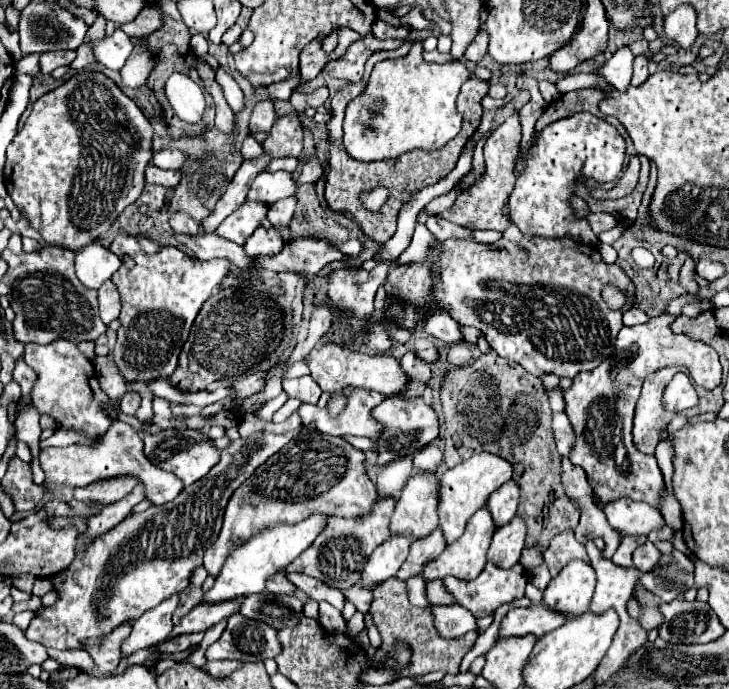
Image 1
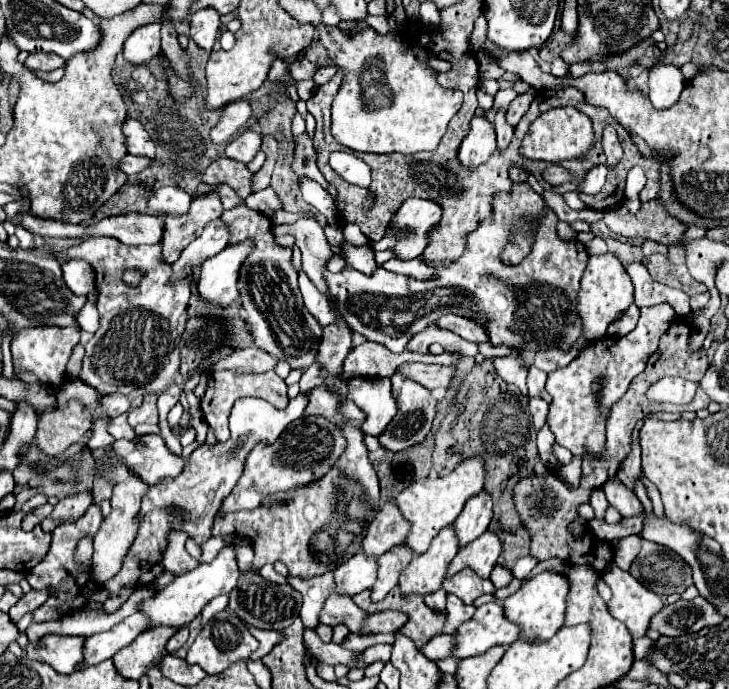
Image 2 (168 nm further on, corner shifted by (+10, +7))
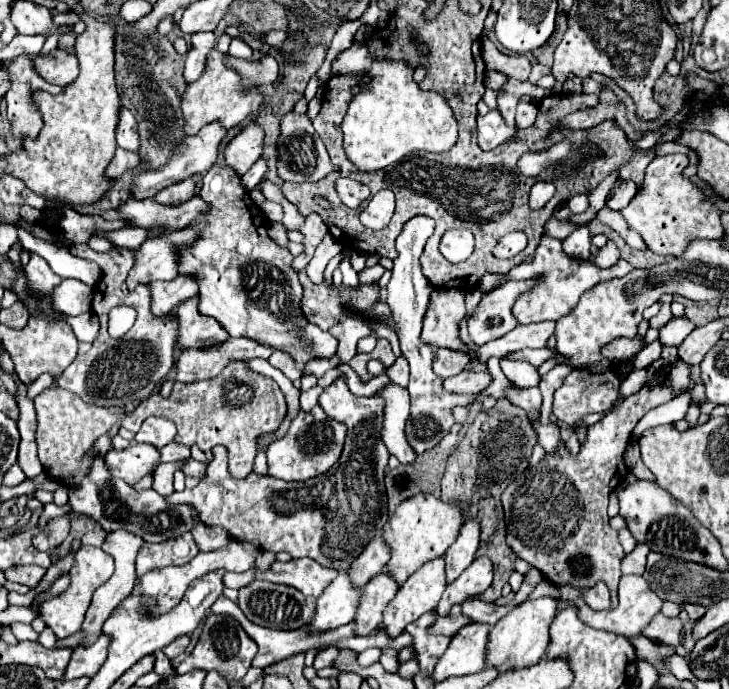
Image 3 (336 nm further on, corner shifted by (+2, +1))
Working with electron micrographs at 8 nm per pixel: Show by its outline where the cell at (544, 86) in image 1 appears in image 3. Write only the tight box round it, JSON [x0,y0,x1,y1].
[486,70,508,90]

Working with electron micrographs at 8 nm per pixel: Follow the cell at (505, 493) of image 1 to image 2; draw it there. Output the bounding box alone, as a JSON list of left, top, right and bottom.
[454,490,492,548]

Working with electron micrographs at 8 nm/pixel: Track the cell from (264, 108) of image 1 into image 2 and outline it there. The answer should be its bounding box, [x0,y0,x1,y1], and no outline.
[210,100,252,144]

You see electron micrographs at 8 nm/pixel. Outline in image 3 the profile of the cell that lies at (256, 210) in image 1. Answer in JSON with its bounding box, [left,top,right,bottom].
[152,274,198,316]

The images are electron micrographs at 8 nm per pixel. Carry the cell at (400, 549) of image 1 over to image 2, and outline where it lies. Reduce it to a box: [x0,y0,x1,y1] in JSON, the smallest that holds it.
[334,552,376,596]

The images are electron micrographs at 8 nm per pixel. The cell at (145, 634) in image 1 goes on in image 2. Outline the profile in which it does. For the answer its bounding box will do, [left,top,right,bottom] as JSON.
[84,612,146,666]

